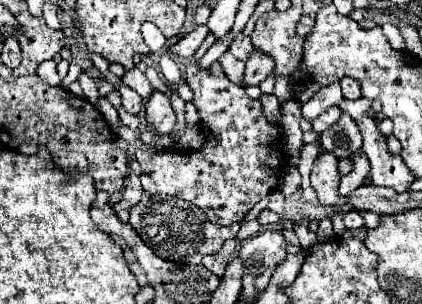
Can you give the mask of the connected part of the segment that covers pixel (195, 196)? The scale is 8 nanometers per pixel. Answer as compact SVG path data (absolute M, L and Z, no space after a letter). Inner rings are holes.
M196 63L188 65L186 71L186 83L194 91L194 107L200 115L200 129L206 137L202 149L198 151L186 151L186 155L176 155L176 151L164 151L164 153L150 153L150 151L136 151L136 161L142 167L142 187L150 195L170 195L184 199L188 203L194 203L200 207L208 219L216 225L230 225L240 223L244 215L270 191L274 191L280 185L282 173L284 173L284 153L282 153L282 141L280 141L280 129L278 125L270 123L260 107L260 101L250 99L244 91L244 87L234 85L220 69L220 63L212 63L208 69L196 67Z

